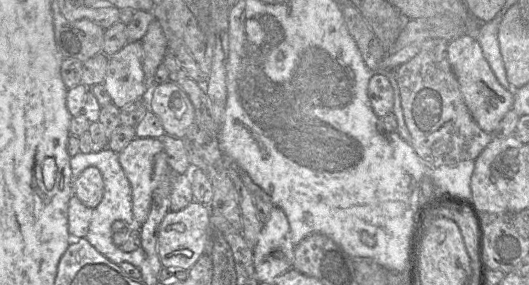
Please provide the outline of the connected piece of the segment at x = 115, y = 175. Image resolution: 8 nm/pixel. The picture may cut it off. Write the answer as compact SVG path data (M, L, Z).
M105 148L100 152L91 152L89 154L78 153L70 159L71 171L73 176L73 182L79 175L90 166L98 168L103 176L104 180L104 195L99 205L93 209L92 219L89 226L89 231L86 236L88 242L96 248L101 254L103 254L110 261L121 264L128 262L137 268L140 268L144 260L144 250L140 246L133 252L123 252L118 246L116 246L112 239L112 224L115 221L124 221L131 227L131 230L135 226L135 218L132 211L132 189L130 182L121 167L118 159L118 153L112 151L109 148Z

